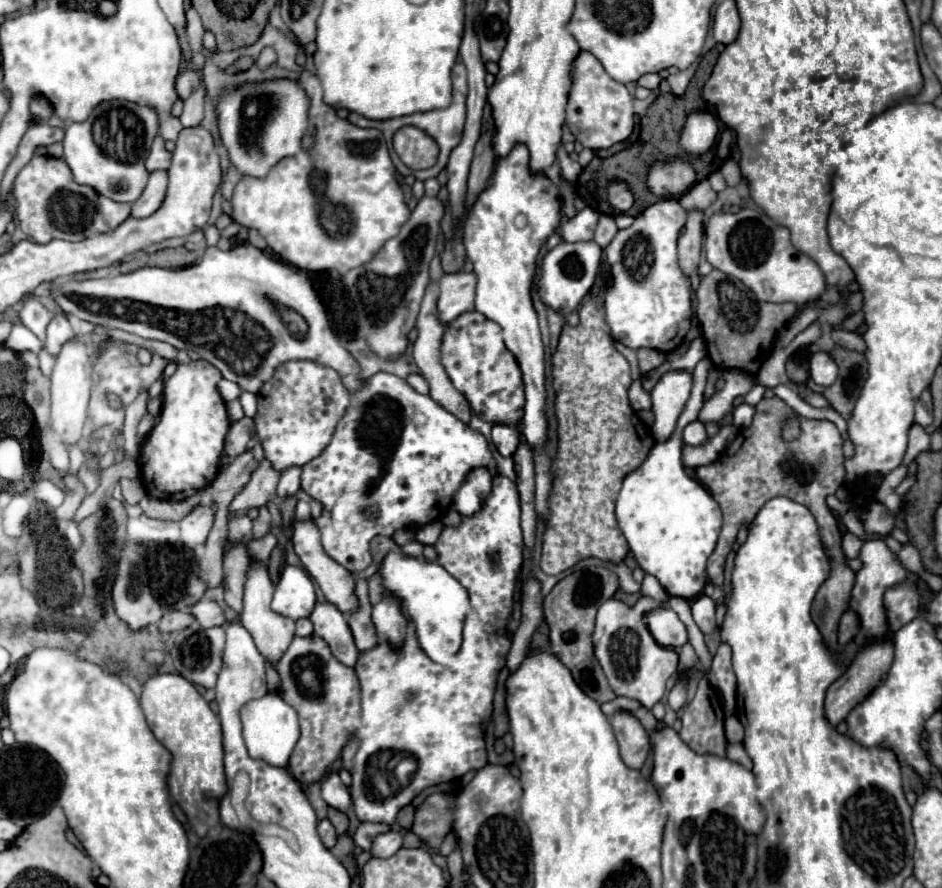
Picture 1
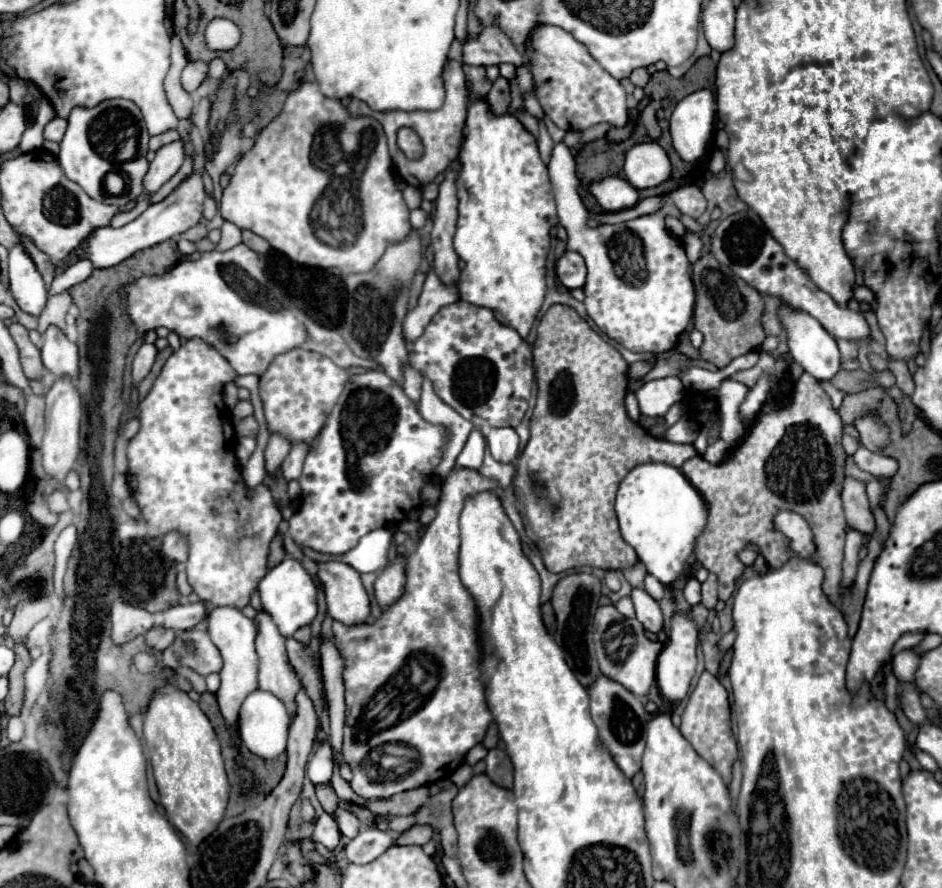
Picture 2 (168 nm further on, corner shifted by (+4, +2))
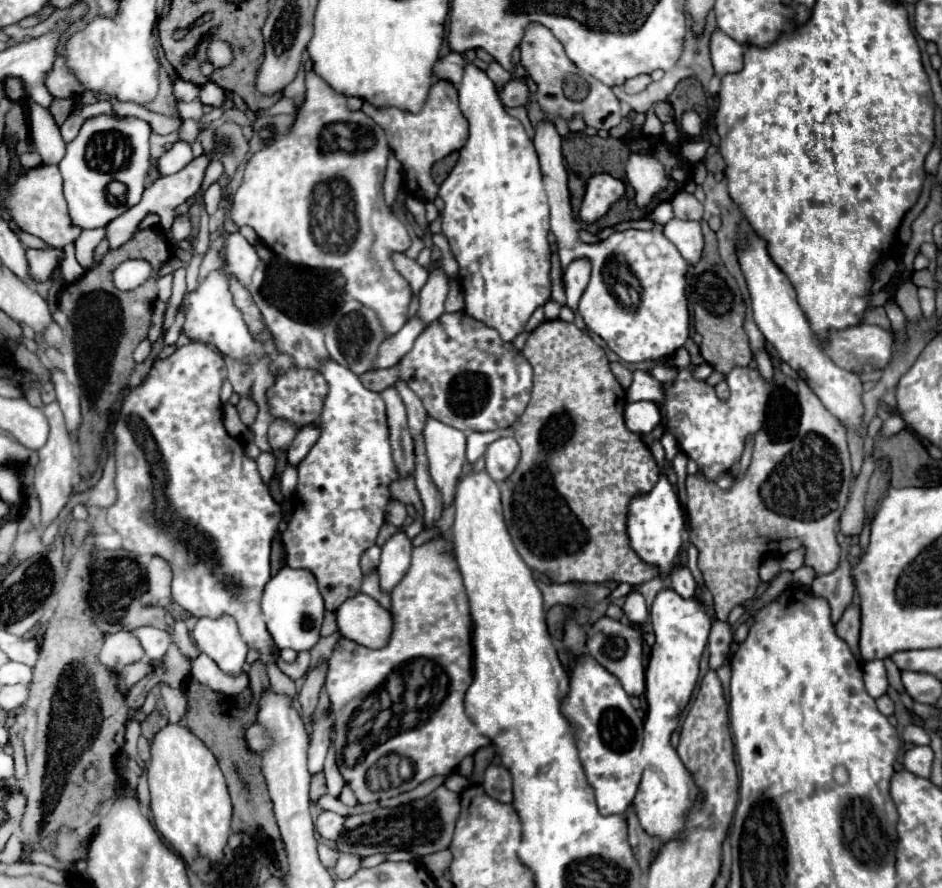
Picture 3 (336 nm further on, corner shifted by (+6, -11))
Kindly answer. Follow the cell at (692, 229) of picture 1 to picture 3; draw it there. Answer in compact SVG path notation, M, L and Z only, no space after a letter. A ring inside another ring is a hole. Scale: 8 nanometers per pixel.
M677 193L673 203L673 213L677 219L691 219L691 221L701 221L703 217L703 205L691 195L691 193Z

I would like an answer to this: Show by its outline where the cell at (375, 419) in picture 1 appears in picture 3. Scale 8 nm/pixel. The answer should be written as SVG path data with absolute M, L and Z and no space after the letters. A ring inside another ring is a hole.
M323 361L319 371L329 383L325 409L319 423L321 433L309 455L297 467L299 483L295 493L295 511L281 537L287 551L287 567L311 571L325 599L325 609L335 611L347 597L353 597L361 587L363 573L359 569L359 557L367 547L375 543L377 533L385 523L385 509L391 501L389 485L399 479L399 471L393 459L387 413L381 395L365 389L355 373L349 373L347 367L335 361Z

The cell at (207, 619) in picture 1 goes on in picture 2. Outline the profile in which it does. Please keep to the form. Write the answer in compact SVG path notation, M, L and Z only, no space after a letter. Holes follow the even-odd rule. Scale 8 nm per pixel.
M201 602L197 604L177 604L165 612L157 614L157 626L171 630L189 630L205 620L207 612Z

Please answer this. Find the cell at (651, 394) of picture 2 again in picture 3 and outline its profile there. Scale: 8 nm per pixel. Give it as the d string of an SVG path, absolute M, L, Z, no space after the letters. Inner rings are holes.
M635 401L625 407L625 425L633 433L651 433L661 423L661 409L653 401Z

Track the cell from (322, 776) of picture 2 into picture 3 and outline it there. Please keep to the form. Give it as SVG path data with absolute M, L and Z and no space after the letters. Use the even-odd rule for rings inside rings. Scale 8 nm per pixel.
M325 713L321 721L313 725L313 731L309 735L309 773L321 773L325 755L329 749L329 733L331 733L331 715Z

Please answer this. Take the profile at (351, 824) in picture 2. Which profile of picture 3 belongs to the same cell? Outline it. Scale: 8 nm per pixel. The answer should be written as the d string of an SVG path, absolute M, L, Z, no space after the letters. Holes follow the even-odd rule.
M321 811L321 815L315 821L315 827L317 827L319 835L323 839L331 839L331 841L339 839L339 835L343 831L343 825L345 825L345 817L341 817L333 811Z

